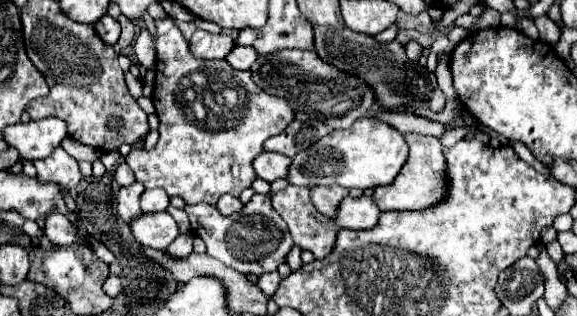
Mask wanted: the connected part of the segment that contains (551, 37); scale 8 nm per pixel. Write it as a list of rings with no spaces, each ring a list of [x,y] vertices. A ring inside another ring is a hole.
[[[540,16],[536,18],[536,26],[540,32],[540,40],[546,44],[558,44],[560,40],[560,28],[556,26],[556,22],[552,22],[548,16]]]

